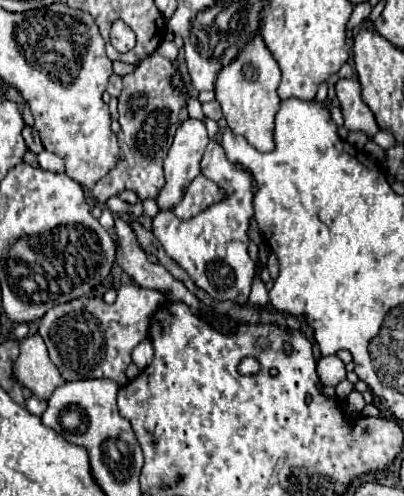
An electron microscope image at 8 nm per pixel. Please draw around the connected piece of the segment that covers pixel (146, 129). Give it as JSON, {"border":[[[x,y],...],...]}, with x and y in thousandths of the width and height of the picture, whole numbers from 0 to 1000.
{"border":[[[391,105],[361,113],[327,149],[307,153],[307,177],[292,194],[297,266],[287,270],[297,290],[297,323],[252,363],[238,367],[228,383],[248,411],[307,379],[337,387],[347,407],[366,399],[381,403],[406,379],[401,327],[421,302],[421,286],[431,282],[431,262],[465,238],[455,190],[421,169],[421,157],[426,125],[401,117]]]}

